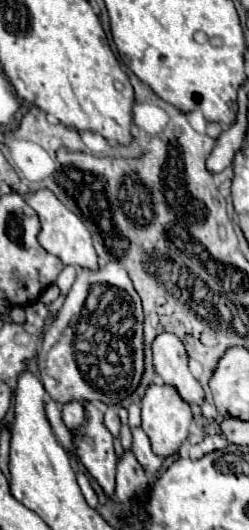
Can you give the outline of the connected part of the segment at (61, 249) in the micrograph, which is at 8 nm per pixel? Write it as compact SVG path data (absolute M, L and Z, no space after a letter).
M41 189L35 191L31 195L27 195L27 203L37 211L39 221L41 221L41 233L39 233L39 243L43 245L43 249L47 249L49 253L55 253L61 257L63 265L75 265L81 269L91 269L95 271L97 265L97 253L91 241L91 233L89 229L83 225L83 221L71 213L49 189Z

